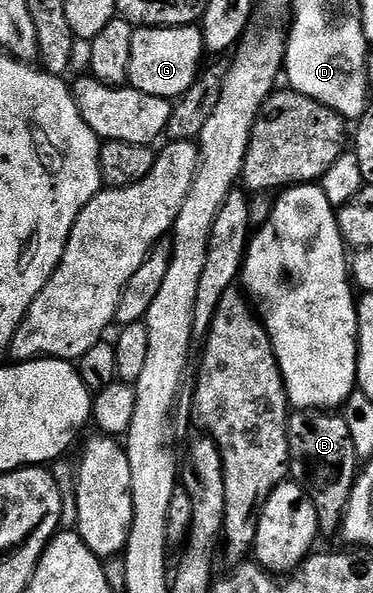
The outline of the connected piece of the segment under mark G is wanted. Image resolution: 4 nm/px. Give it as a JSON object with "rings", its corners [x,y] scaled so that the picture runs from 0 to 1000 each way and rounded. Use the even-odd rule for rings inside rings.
{"rings":[[[480,40],[475,47],[367,46],[349,71],[343,142],[381,152],[381,159],[469,170],[523,140],[550,106],[547,94],[547,57],[525,40]]]}

